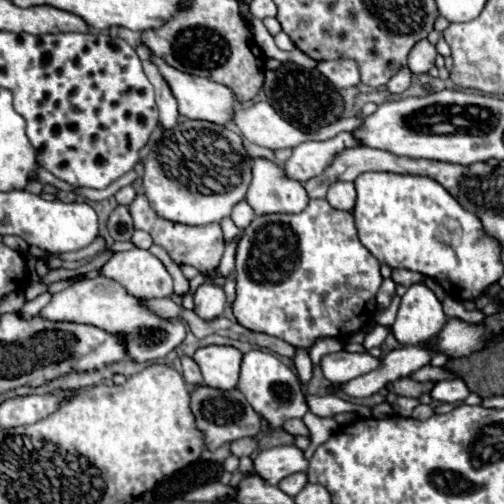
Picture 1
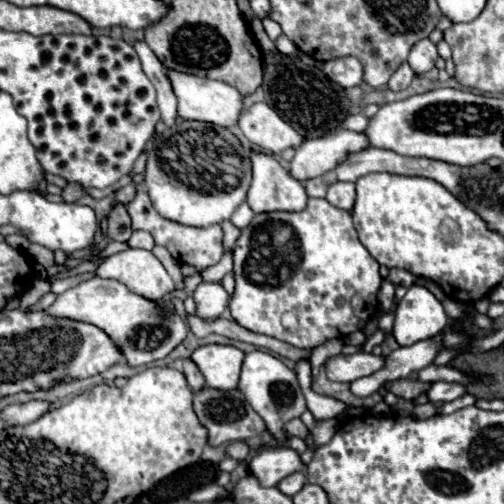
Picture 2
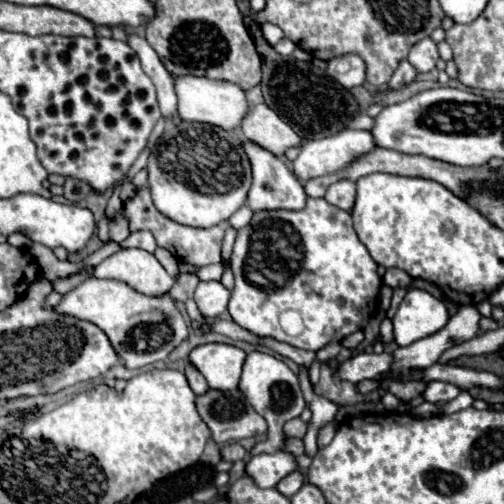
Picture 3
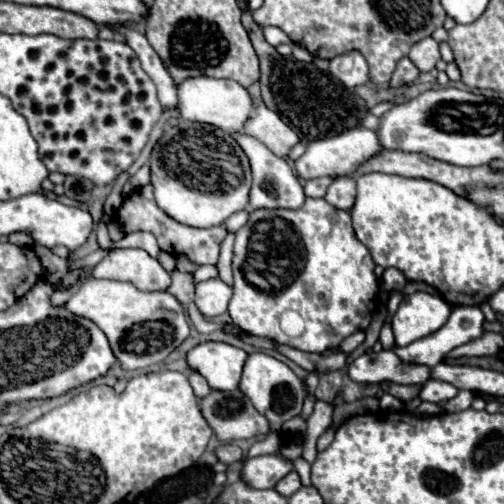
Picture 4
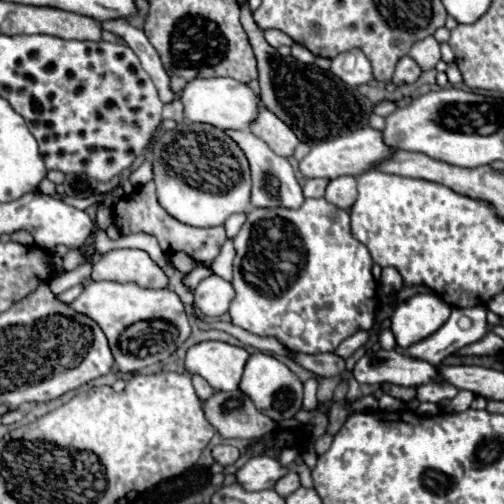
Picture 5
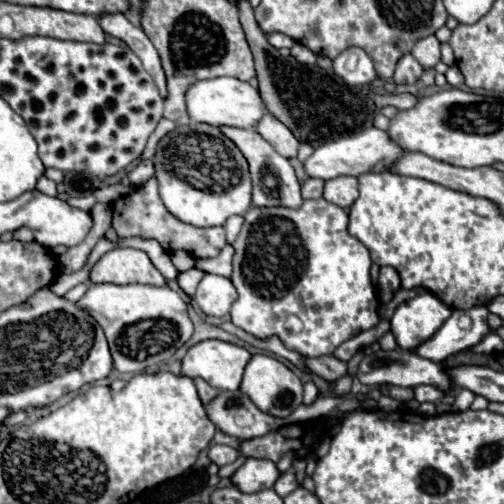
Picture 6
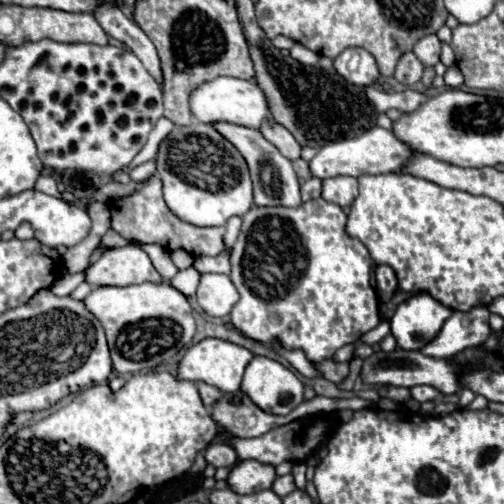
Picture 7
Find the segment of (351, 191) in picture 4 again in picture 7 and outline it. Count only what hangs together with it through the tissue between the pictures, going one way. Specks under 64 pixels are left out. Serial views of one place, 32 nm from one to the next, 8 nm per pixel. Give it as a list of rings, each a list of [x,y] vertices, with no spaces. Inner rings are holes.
[[[334,176],[322,180],[322,198],[338,204],[338,206],[350,206],[354,198],[358,196],[358,180],[352,176]]]

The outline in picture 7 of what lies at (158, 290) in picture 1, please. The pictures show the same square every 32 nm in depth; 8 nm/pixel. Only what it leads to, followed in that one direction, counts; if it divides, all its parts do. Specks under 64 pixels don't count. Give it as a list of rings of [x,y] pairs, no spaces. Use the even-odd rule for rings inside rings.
[[[136,246],[106,250],[86,270],[86,282],[92,286],[132,286],[142,282],[162,282],[148,254]]]

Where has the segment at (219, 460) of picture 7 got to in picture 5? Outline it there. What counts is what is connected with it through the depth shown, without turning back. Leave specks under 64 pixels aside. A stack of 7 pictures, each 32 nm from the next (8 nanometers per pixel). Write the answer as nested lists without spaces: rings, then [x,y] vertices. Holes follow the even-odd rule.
[[[214,446],[212,448],[212,458],[218,462],[218,464],[222,464],[222,466],[226,466],[226,464],[234,464],[236,460],[238,460],[238,456],[240,456],[240,450],[238,448],[234,448],[234,446]]]

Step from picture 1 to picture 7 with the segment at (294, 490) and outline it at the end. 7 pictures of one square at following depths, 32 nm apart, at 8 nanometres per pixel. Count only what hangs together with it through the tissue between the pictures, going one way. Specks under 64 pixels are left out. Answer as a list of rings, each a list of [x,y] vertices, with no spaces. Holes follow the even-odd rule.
[[[286,474],[286,476],[278,476],[278,478],[274,480],[274,484],[272,484],[272,492],[276,492],[280,498],[284,498],[286,494],[290,494],[292,490],[296,490],[292,474]]]

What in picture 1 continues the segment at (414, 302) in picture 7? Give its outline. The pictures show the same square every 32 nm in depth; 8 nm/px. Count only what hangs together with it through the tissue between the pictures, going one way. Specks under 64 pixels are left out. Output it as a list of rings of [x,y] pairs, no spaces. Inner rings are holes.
[[[414,284],[402,296],[392,334],[404,346],[428,342],[448,322],[440,300],[424,284]]]

